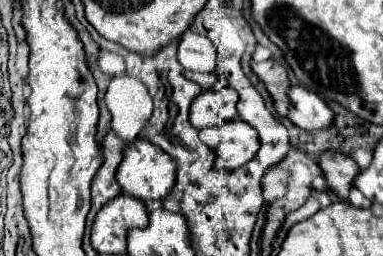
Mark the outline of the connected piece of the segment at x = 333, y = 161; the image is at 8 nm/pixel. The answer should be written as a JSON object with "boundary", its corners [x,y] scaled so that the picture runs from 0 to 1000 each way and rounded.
{"boundary":[[[846,590],[836,598],[830,645],[851,691],[856,738],[872,746],[888,777],[909,777],[909,746],[924,723],[930,684],[940,676],[930,629],[888,590]]]}

